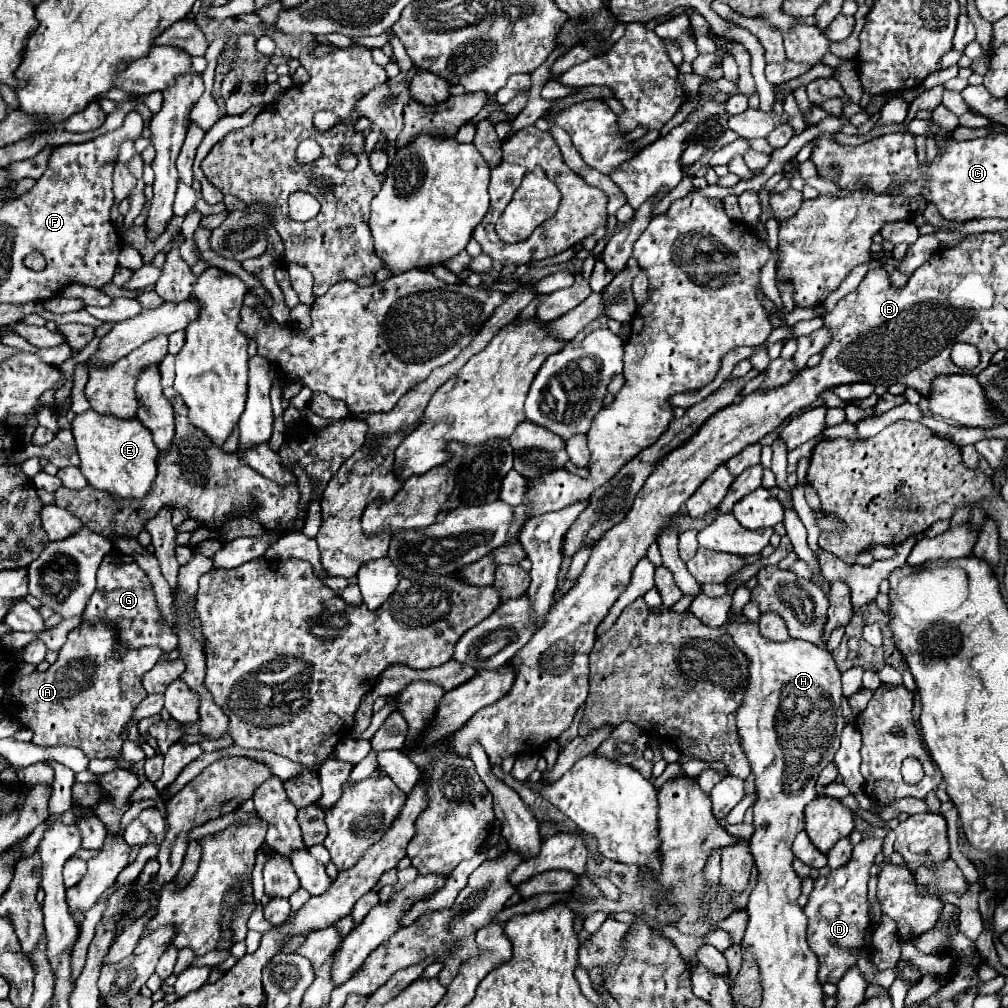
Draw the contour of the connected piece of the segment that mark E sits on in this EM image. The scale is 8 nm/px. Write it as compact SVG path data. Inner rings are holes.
M93 409L77 415L71 425L77 453L81 457L79 469L91 487L109 491L115 501L141 499L149 493L157 475L157 449L149 429L145 429L137 419L117 419Z

